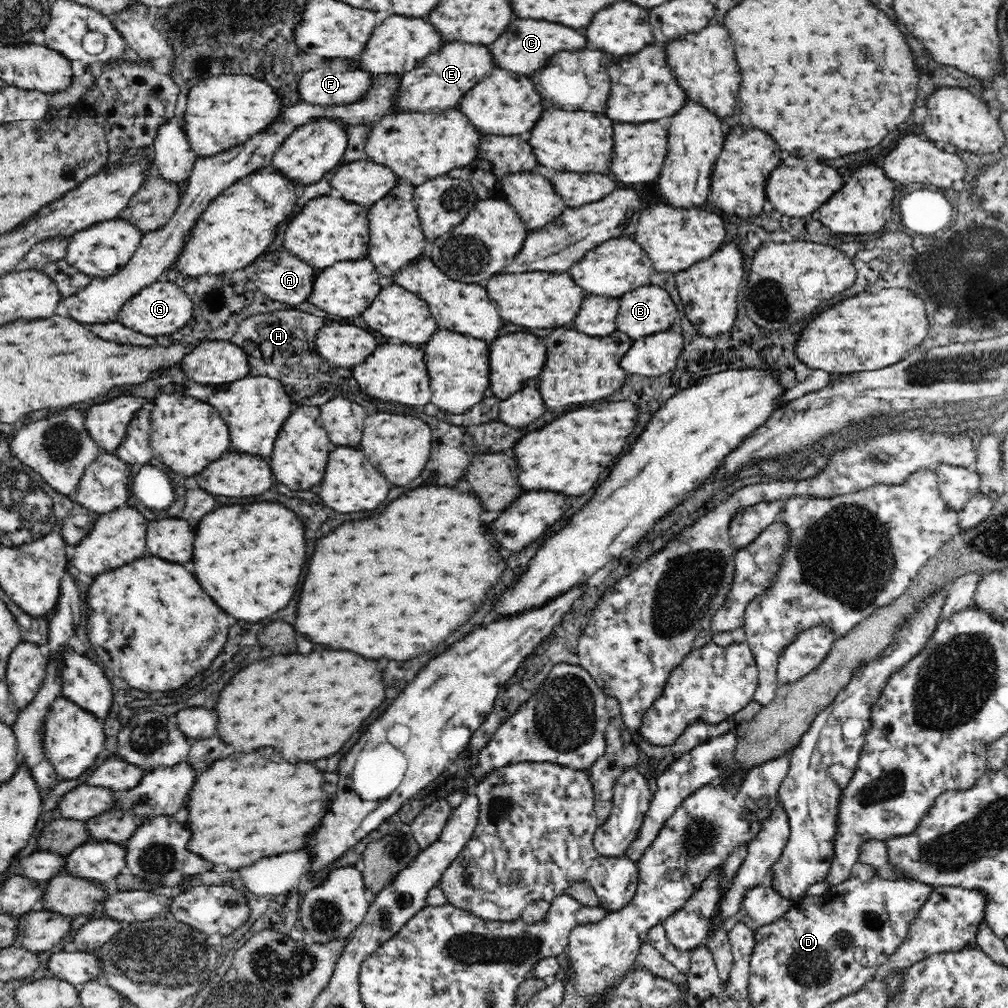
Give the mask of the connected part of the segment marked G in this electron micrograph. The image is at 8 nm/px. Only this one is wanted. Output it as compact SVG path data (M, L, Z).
M156 281L141 288L140 292L128 299L128 302L118 312L118 320L124 326L138 330L146 336L162 336L162 334L176 332L188 324L193 317L192 310L194 310L194 304L180 286L170 284L168 281Z

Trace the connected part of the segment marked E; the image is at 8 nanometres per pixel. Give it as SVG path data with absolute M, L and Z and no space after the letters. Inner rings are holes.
M446 42L440 46L436 54L430 54L422 66L406 72L402 76L404 92L398 94L398 104L404 104L398 108L400 113L408 112L436 112L436 110L448 110L458 106L458 100L474 86L478 84L488 72L494 70L492 54L486 46L480 44L460 44L460 42Z

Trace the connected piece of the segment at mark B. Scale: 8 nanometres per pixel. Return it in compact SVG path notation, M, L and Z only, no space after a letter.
M660 283L658 286L647 284L625 292L620 297L620 308L615 322L617 329L624 332L625 335L631 336L632 340L638 340L652 333L664 332L672 328L672 324L678 318L678 308L672 301L670 294L663 288Z

